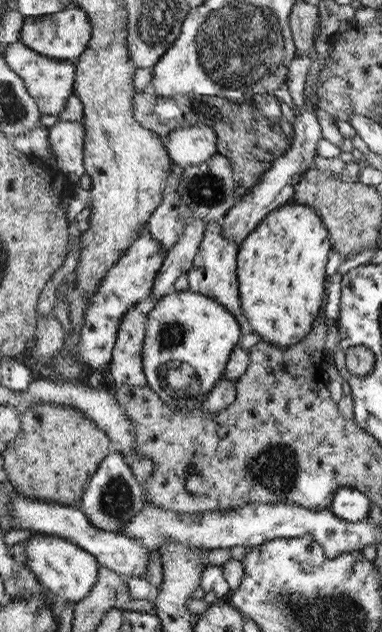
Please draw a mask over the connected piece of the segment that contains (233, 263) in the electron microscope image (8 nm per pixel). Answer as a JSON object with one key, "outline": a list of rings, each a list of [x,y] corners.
{"outline":[[[213,220],[206,225],[203,241],[201,241],[199,249],[195,254],[192,266],[188,269],[189,276],[189,290],[194,292],[201,292],[217,302],[223,303],[227,306],[227,310],[235,315],[237,322],[242,327],[243,316],[241,293],[238,291],[238,253],[240,244],[225,238],[222,231],[221,221]]]}

